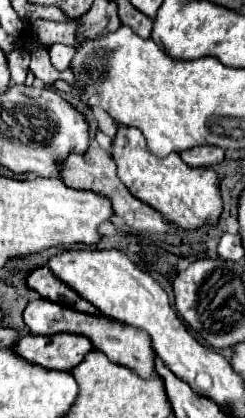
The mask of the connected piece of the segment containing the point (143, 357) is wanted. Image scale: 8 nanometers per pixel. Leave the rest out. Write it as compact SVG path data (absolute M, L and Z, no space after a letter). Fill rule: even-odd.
M42 297L28 303L28 307L24 309L24 323L28 325L30 333L34 333L34 335L80 333L80 335L88 337L98 351L106 353L112 359L112 363L124 365L124 367L136 371L140 377L152 377L154 375L156 353L152 349L150 335L142 329L136 329L132 325L108 319L104 315L86 315L82 311L74 311L70 307L64 307L60 303L54 303L50 299L42 299Z

